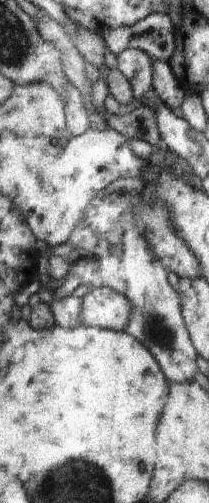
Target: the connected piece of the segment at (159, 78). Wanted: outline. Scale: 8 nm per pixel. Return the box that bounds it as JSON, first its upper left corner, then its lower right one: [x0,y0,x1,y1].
[153,60,186,110]

